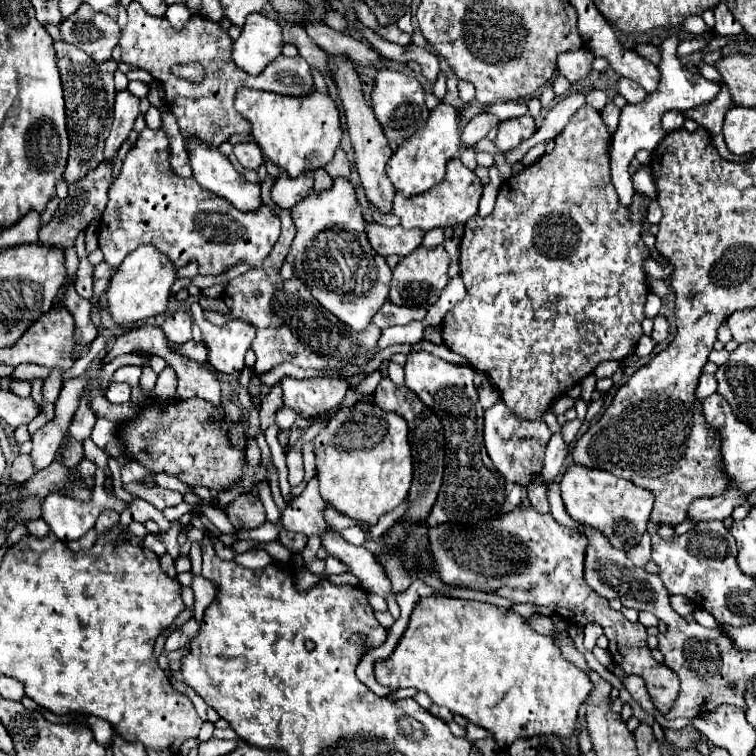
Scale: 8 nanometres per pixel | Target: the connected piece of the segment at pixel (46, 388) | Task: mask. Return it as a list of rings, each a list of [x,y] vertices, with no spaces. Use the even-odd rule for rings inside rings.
[[[53,369],[51,375],[45,379],[45,385],[43,385],[43,397],[47,401],[55,401],[59,397],[59,391],[61,391],[61,371],[59,369]]]

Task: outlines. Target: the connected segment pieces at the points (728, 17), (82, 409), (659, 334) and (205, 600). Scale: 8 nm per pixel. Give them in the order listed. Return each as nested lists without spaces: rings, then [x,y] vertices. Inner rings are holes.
[[[721,1],[715,7],[715,33],[719,33],[719,35],[741,35],[743,32],[741,23],[733,17],[727,3]]]
[[[83,399],[81,405],[79,405],[79,409],[77,409],[77,413],[75,413],[75,417],[73,417],[73,423],[71,423],[71,427],[69,427],[69,435],[71,435],[73,439],[79,439],[79,441],[89,439],[95,421],[97,421],[95,413],[87,407],[87,401]]]
[[[657,315],[653,321],[655,321],[655,327],[653,327],[651,337],[653,337],[657,343],[661,343],[661,341],[665,341],[665,339],[669,337],[669,321],[667,321],[665,315]]]
[[[195,577],[193,583],[191,583],[191,589],[195,593],[195,619],[201,623],[205,607],[213,601],[215,597],[215,585],[209,581],[209,579],[203,579],[203,577]]]

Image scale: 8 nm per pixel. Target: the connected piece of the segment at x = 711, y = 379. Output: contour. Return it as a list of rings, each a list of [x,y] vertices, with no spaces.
[[[703,373],[703,375],[699,377],[697,397],[699,397],[699,399],[705,399],[705,397],[709,397],[709,395],[715,393],[715,391],[717,391],[717,379],[715,379],[715,375],[713,375],[713,373]]]

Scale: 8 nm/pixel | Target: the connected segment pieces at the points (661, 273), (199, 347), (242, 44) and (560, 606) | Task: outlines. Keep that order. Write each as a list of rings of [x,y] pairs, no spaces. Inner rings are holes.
[[[647,259],[645,261],[645,271],[653,279],[665,279],[665,267],[661,263],[657,263],[655,259]]]
[[[187,341],[187,343],[181,343],[181,345],[169,343],[169,347],[177,353],[181,353],[181,355],[185,355],[185,357],[197,361],[197,363],[207,363],[207,353],[205,353],[207,349],[205,349],[203,343],[197,343],[197,341]]]
[[[251,13],[241,29],[239,39],[233,43],[233,61],[237,63],[239,69],[251,73],[251,75],[259,75],[271,61],[275,61],[283,51],[283,29],[277,21],[267,19],[261,13]]]
[[[519,505],[515,511],[507,515],[499,515],[495,519],[483,519],[483,523],[477,523],[475,527],[457,527],[457,525],[435,525],[429,529],[429,551],[431,559],[435,559],[435,571],[439,579],[447,585],[467,587],[475,591],[485,593],[497,593],[501,597],[511,599],[513,603],[535,603],[549,607],[553,613],[563,617],[569,625],[591,625],[597,623],[603,627],[603,635],[609,639],[609,655],[613,663],[623,669],[627,675],[635,673],[643,677],[647,685],[647,693],[653,701],[653,705],[665,715],[665,711],[671,709],[671,703],[675,701],[679,693],[679,677],[669,667],[657,663],[651,655],[651,649],[647,647],[647,633],[641,623],[631,623],[623,617],[621,611],[613,611],[599,593],[591,591],[591,587],[583,579],[583,561],[585,561],[585,549],[587,549],[587,537],[579,535],[579,531],[571,531],[563,525],[559,525],[551,515],[541,515],[533,507]]]

